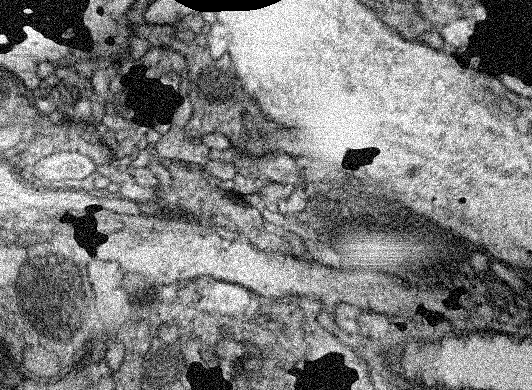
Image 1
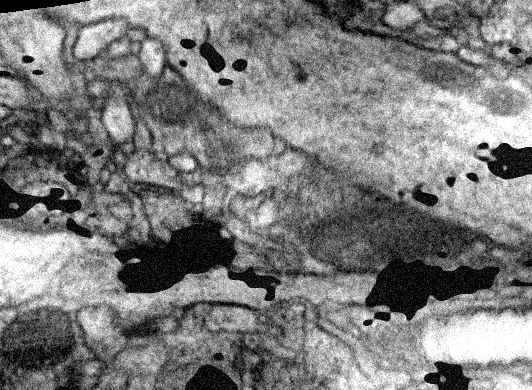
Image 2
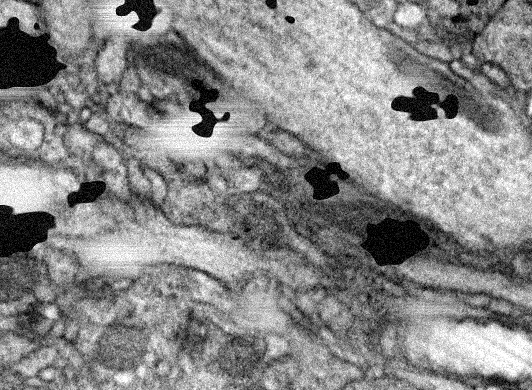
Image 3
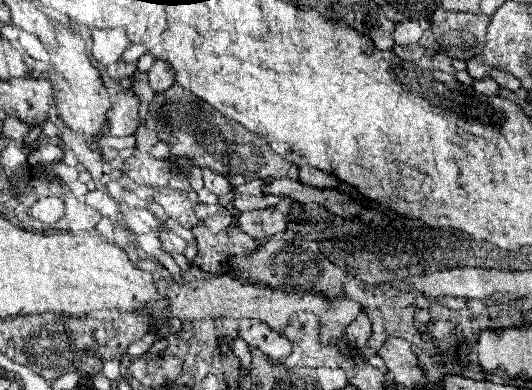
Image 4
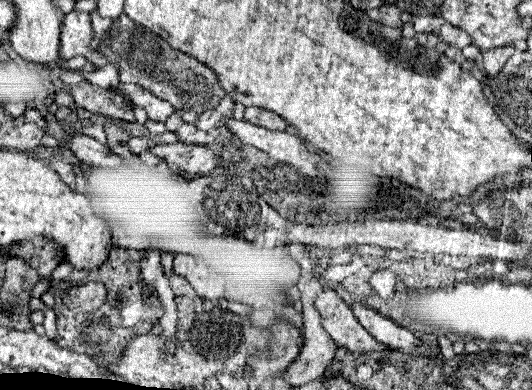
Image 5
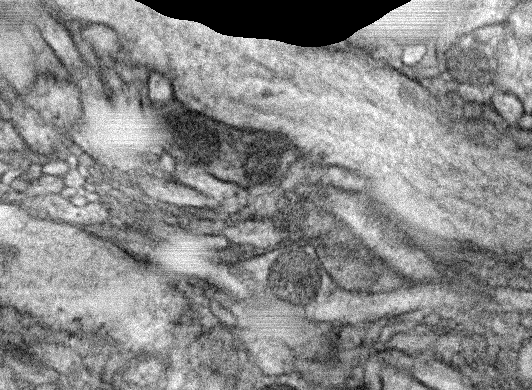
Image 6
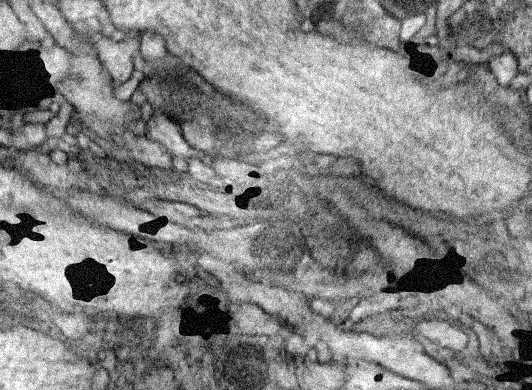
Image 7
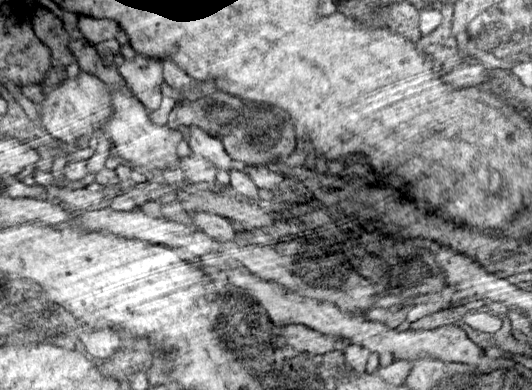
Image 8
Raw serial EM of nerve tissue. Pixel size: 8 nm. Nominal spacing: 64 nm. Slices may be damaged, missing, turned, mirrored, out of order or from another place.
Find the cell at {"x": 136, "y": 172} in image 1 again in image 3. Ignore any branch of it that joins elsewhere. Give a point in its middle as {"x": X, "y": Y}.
{"x": 106, "y": 157}

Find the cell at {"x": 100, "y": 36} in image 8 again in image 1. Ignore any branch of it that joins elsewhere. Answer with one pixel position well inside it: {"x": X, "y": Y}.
{"x": 173, "y": 6}

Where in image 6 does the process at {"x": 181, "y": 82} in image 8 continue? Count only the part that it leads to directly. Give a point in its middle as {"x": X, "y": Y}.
{"x": 160, "y": 90}

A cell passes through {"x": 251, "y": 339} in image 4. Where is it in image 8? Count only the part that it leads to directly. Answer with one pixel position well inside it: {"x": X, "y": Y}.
{"x": 299, "y": 336}

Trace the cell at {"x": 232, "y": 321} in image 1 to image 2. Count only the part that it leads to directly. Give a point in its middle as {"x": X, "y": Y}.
{"x": 328, "y": 357}

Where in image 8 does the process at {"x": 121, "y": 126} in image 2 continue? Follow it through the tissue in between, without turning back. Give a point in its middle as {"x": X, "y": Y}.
{"x": 144, "y": 76}

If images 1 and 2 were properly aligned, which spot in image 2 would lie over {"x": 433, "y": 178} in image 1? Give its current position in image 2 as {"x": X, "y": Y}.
{"x": 400, "y": 158}

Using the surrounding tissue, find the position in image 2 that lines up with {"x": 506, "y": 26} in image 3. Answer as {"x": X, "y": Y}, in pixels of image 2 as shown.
{"x": 510, "y": 4}

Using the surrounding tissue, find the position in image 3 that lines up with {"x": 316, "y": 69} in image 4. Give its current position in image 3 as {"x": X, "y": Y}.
{"x": 311, "y": 36}

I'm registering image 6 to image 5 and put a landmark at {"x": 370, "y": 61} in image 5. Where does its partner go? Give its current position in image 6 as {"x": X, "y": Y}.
{"x": 432, "y": 130}

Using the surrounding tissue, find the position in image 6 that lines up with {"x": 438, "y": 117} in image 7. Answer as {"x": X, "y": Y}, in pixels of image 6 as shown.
{"x": 453, "y": 148}

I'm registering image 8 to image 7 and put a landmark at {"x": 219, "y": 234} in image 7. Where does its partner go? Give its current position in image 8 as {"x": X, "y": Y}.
{"x": 252, "y": 250}

